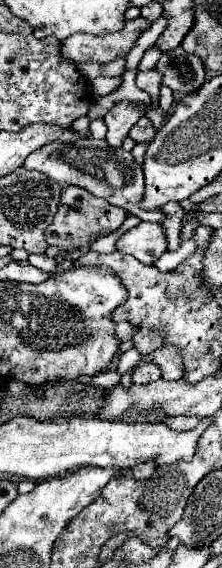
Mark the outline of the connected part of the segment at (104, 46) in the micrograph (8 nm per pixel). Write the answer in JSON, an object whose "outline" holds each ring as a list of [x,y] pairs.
{"outline":[[[134,18],[128,20],[120,34],[104,34],[92,38],[92,34],[74,34],[68,42],[62,42],[62,54],[74,62],[98,62],[106,64],[116,58],[126,58],[138,36],[150,28],[150,20]]]}

